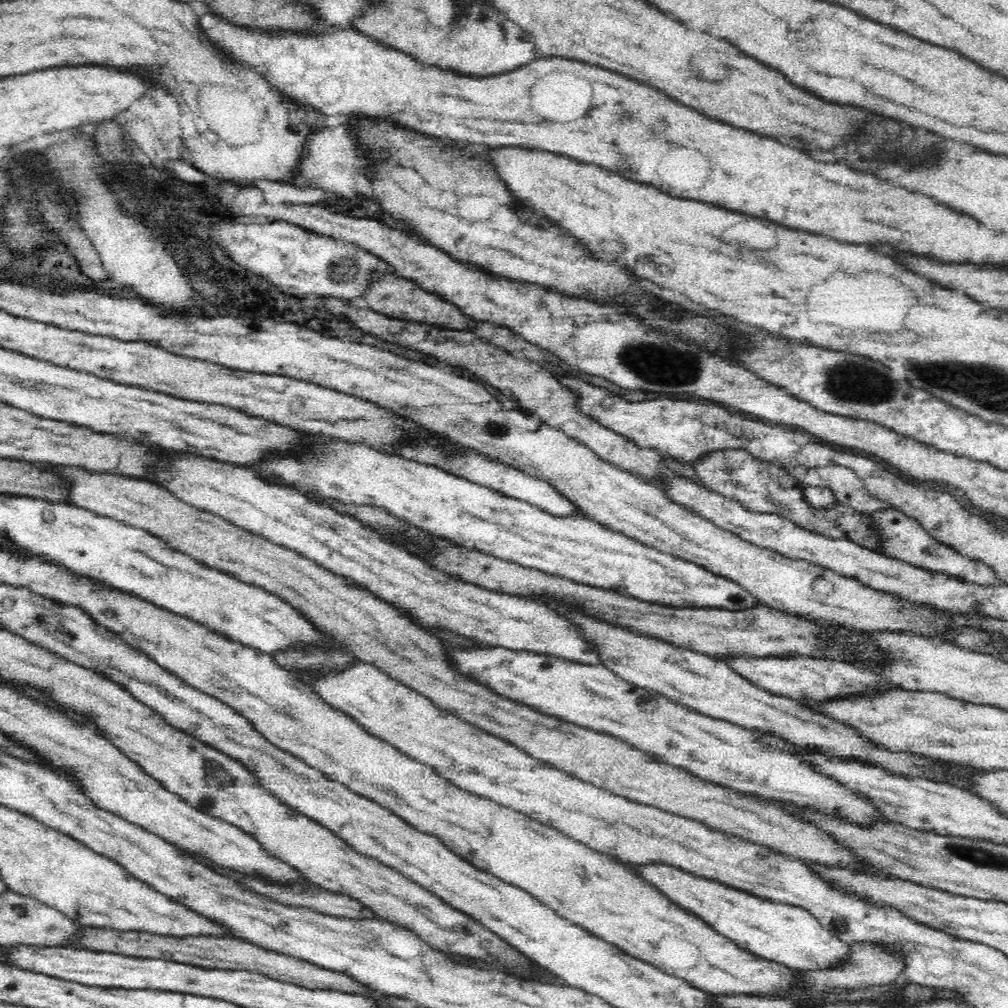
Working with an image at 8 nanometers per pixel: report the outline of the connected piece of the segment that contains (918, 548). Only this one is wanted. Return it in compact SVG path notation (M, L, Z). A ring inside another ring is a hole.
M893 507L868 513L867 518L876 527L877 551L884 556L908 562L912 566L933 573L947 574L978 586L990 586L998 583L995 572L992 572L991 568L977 560L970 560L938 542L933 536L928 535L915 519Z

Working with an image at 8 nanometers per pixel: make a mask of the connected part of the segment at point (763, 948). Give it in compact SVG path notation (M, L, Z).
M668 865L637 869L640 876L658 887L674 904L699 916L736 945L762 958L784 964L799 972L830 971L830 968L848 966L852 959L851 946L823 928L817 918L802 908L773 904L736 888L724 887L714 881L704 881Z

